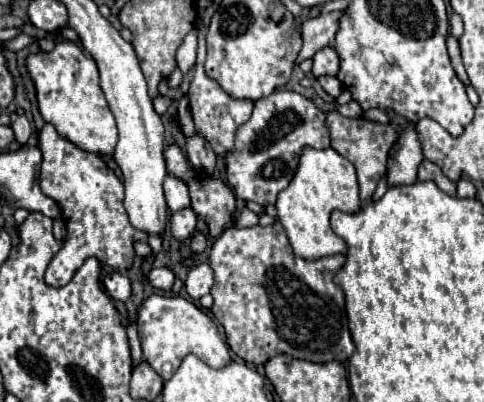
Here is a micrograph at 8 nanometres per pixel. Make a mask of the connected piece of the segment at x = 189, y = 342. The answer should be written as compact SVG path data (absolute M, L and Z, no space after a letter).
M151 294L137 312L137 332L141 338L143 360L163 378L169 380L187 354L195 354L211 368L223 368L229 360L229 346L221 338L217 324L201 312L193 302L181 296Z

